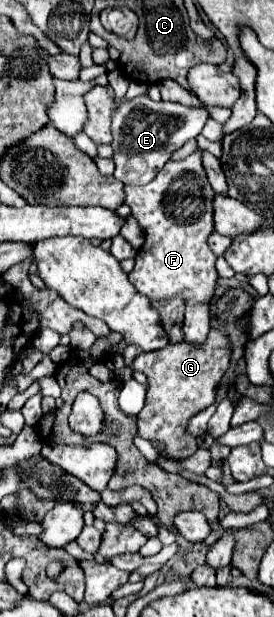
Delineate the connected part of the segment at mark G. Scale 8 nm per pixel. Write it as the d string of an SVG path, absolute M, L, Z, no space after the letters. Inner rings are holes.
M211 331L201 347L187 343L167 345L165 349L139 353L131 367L143 371L149 379L145 407L139 413L139 435L143 439L161 443L165 449L159 453L163 459L187 459L197 451L195 437L189 433L187 423L191 417L215 403L215 389L229 367L229 339L221 331Z

